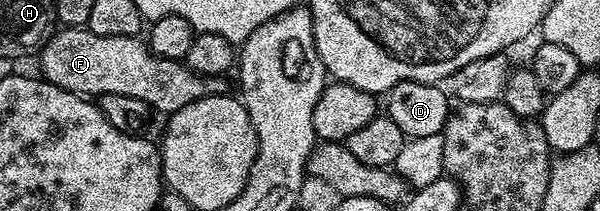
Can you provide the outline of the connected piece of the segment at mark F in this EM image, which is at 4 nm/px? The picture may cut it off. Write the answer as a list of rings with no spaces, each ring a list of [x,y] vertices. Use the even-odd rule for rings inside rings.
[[[66,26],[55,31],[42,45],[41,79],[87,98],[104,94],[128,94],[140,98],[155,113],[169,114],[207,94],[227,91],[226,80],[197,76],[180,60],[160,58],[138,36],[92,34],[85,26]],[[62,31],[62,32],[61,32]]]

